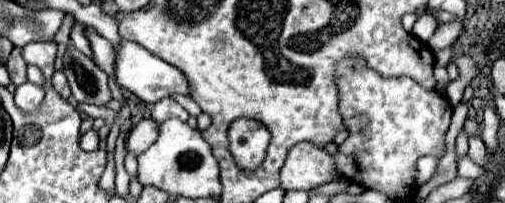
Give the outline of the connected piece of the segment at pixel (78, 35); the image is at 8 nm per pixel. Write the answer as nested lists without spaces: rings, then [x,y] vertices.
[[[75,20],[74,27],[70,34],[70,39],[79,51],[84,53],[86,56],[92,58],[93,53],[90,48],[89,41],[85,37],[83,30],[83,25]]]

